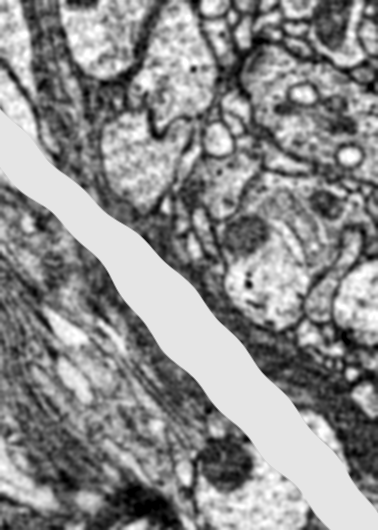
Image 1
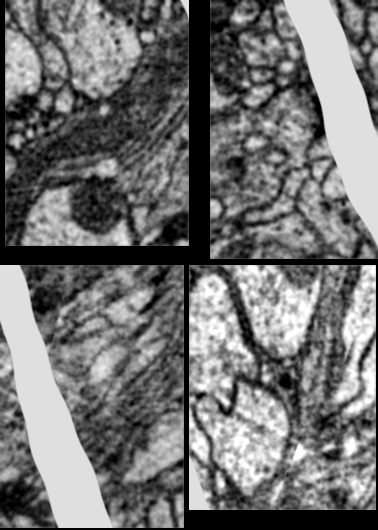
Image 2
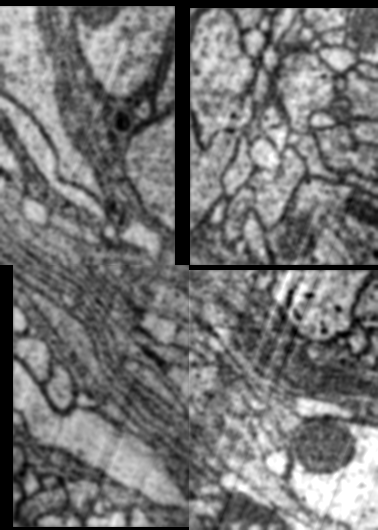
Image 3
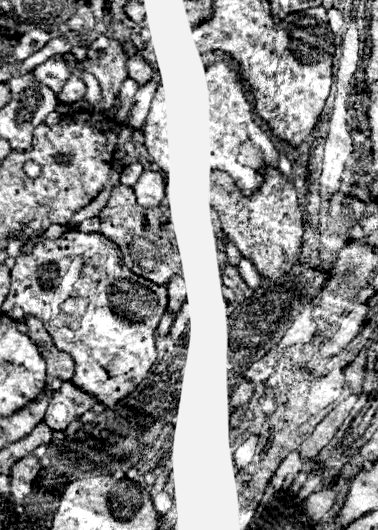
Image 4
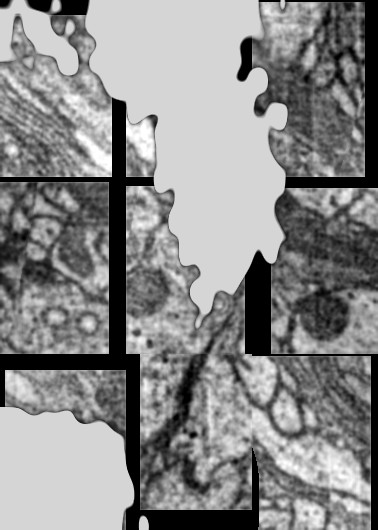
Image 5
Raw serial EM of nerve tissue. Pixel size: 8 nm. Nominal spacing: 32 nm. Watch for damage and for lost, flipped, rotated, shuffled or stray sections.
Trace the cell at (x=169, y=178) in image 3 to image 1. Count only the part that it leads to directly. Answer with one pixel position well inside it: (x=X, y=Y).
(x=137, y=168)

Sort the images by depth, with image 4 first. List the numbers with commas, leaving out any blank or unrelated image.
4, 5, 1, 2, 3

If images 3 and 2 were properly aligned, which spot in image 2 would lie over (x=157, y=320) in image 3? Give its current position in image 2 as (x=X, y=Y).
(x=128, y=302)

